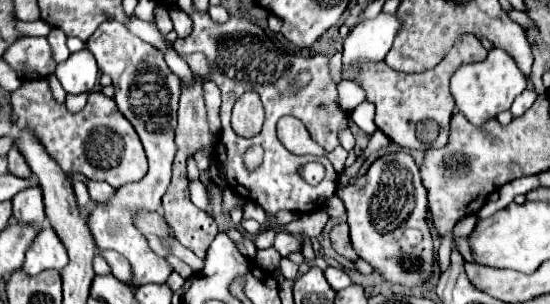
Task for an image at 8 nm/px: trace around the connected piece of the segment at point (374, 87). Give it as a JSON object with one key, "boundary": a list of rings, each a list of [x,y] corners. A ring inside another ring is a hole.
{"boundary":[[[467,34],[451,48],[451,52],[445,54],[441,64],[437,64],[433,70],[419,72],[419,74],[405,74],[389,68],[385,62],[373,62],[361,70],[361,74],[357,76],[357,82],[363,84],[363,88],[367,90],[367,100],[377,106],[377,112],[375,112],[377,128],[401,148],[425,152],[429,148],[443,148],[447,144],[449,120],[455,110],[455,100],[449,90],[451,76],[461,64],[479,62],[485,56],[487,54],[481,42],[475,36]],[[425,122],[437,122],[437,134],[429,132],[425,128]]]}

